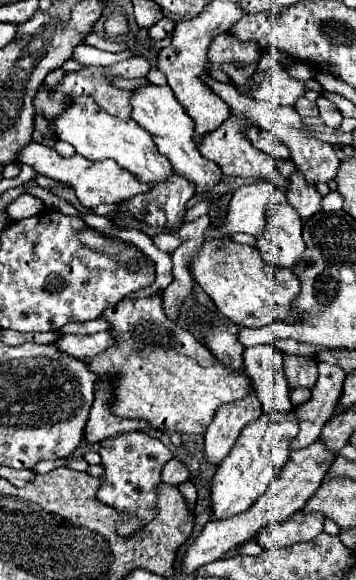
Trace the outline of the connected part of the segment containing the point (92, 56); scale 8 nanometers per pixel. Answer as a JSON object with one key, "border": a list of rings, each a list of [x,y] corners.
{"border":[[[90,45],[74,47],[74,55],[72,55],[72,59],[82,63],[82,65],[110,65],[110,63],[118,63],[118,61],[122,61],[126,57],[130,57],[128,51],[108,53],[108,51],[100,51],[96,47],[90,47]]]}

